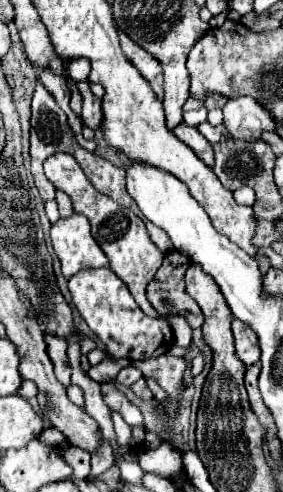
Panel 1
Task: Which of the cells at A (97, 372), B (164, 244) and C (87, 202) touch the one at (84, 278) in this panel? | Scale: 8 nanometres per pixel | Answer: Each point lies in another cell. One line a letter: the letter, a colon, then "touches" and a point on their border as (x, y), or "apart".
A: touches (121, 358)
B: apart
C: touches (131, 294)

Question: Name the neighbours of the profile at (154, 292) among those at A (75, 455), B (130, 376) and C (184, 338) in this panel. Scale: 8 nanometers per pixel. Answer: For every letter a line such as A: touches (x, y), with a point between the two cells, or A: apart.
A: apart
B: apart
C: touches (181, 316)

